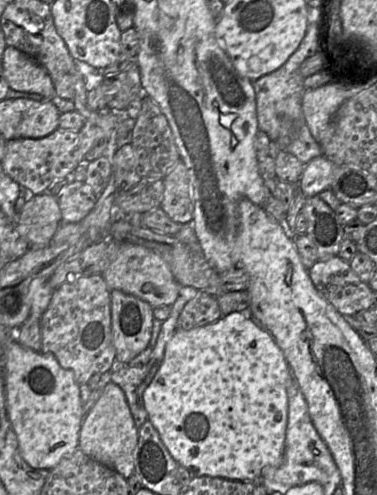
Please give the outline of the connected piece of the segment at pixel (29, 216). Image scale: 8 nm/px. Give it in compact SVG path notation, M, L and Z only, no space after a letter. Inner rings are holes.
M36 194L19 213L17 231L31 247L44 247L50 244L61 225L61 218L57 195Z

